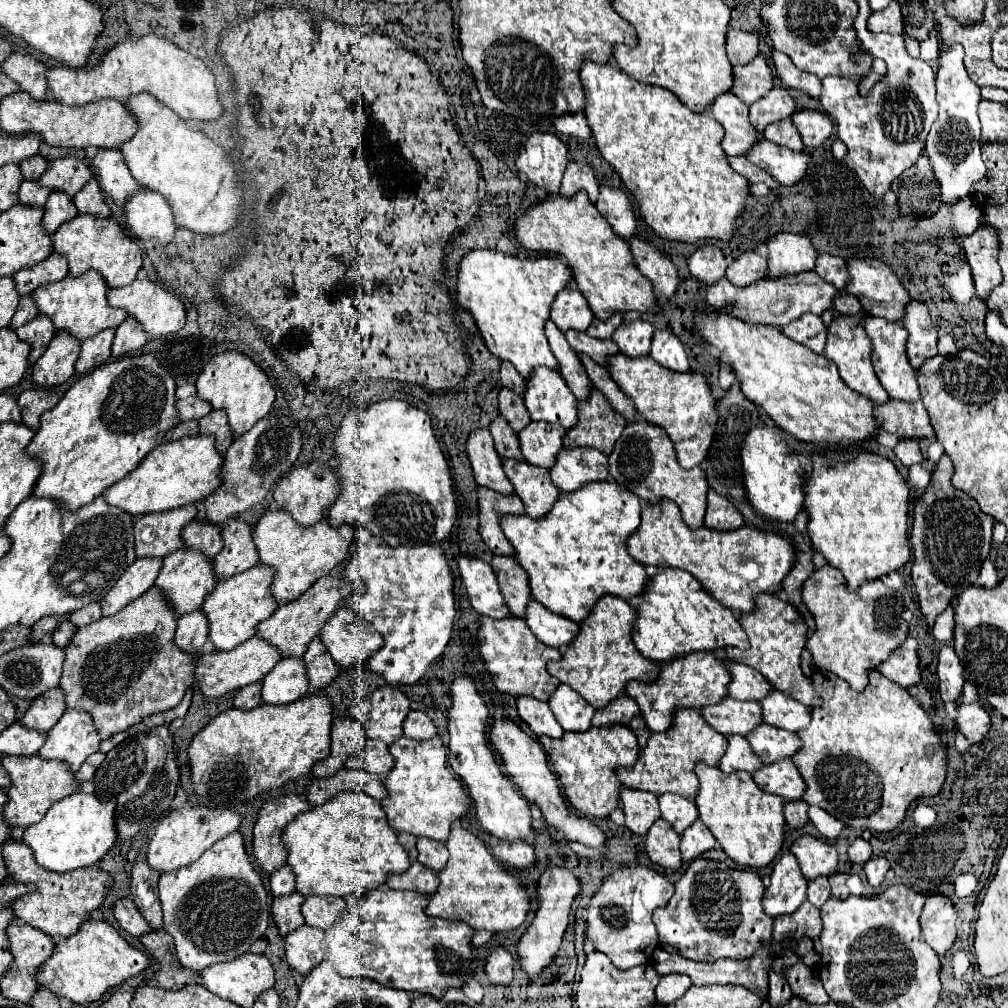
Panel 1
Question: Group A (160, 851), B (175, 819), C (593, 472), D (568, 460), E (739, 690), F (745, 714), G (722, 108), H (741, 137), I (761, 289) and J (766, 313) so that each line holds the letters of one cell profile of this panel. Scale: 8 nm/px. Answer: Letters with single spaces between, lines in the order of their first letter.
A B
C D
E
F
G H
I J

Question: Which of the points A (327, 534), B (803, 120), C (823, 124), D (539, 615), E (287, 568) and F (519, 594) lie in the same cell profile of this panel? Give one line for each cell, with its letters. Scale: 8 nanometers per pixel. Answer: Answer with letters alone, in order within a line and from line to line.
A E
B C
D
F

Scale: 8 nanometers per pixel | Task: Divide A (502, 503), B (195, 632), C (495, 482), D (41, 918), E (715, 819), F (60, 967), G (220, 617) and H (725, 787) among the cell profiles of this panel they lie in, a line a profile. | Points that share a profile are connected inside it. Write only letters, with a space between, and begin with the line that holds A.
A
B
C
D
E H
F
G

